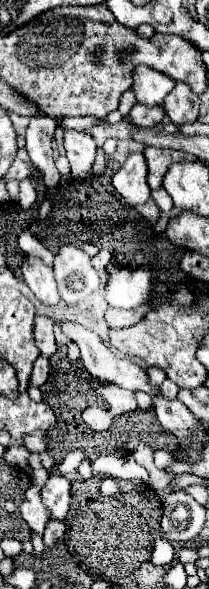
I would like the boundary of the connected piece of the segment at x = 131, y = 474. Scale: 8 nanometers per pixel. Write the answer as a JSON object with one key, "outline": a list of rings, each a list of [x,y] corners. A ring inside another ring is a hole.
{"outline":[[[99,456],[91,462],[94,474],[110,475],[115,479],[129,480],[134,484],[147,483],[149,473],[129,456]]]}

